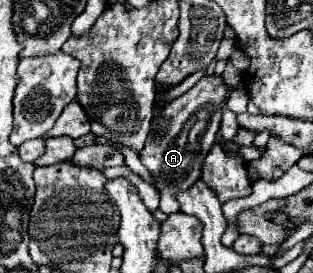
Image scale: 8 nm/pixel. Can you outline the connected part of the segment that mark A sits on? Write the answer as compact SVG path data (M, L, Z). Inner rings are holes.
M217 74L203 76L189 92L185 92L183 96L175 98L173 102L169 102L165 106L163 114L171 118L171 124L169 124L169 130L165 132L165 136L147 138L145 148L141 150L139 156L141 156L141 162L145 164L145 168L157 180L157 188L161 194L159 208L165 214L179 212L179 202L175 200L175 194L179 190L187 190L189 186L195 184L195 180L201 178L201 166L203 166L203 160L205 160L209 148L217 140L221 112L223 112L223 104L227 100L229 92L231 92L231 88L225 84L223 76L217 76Z

